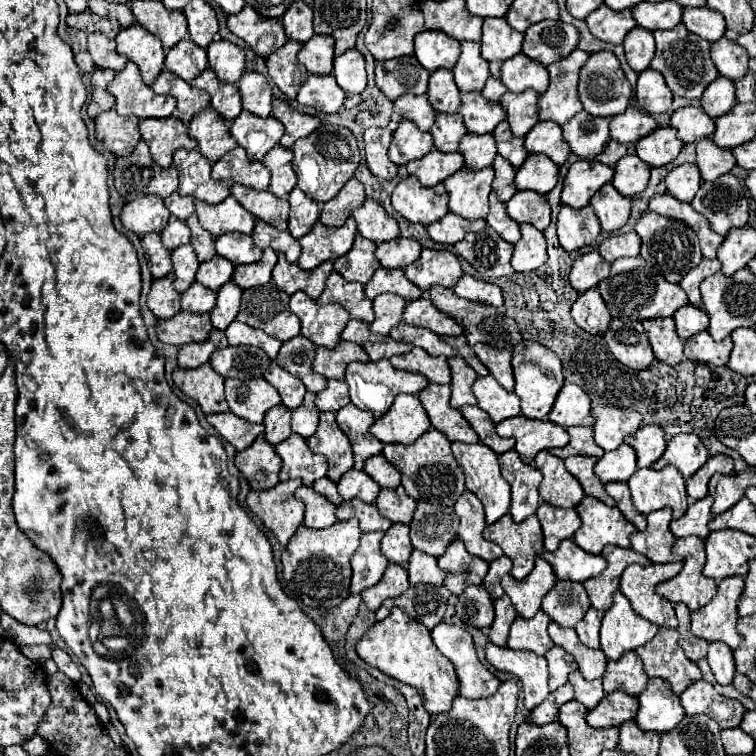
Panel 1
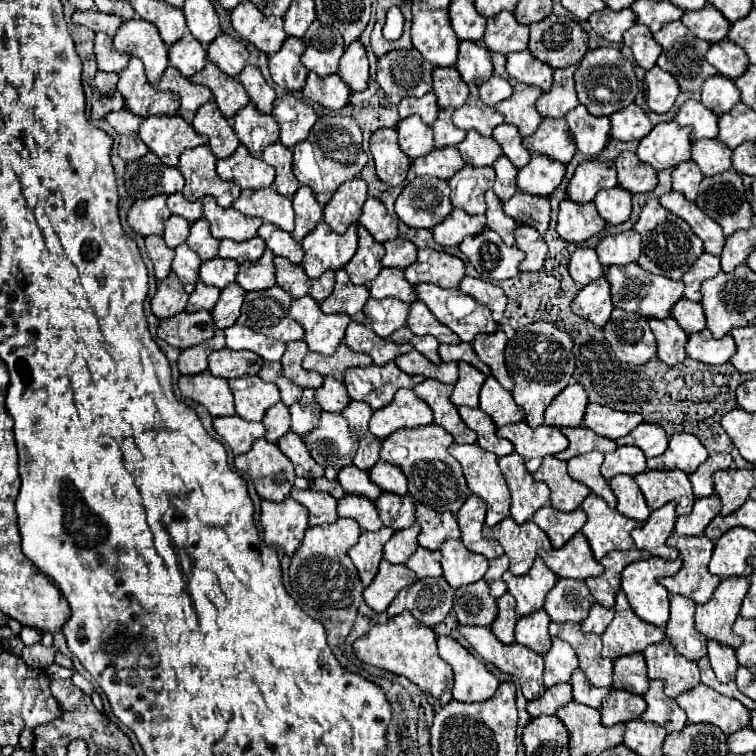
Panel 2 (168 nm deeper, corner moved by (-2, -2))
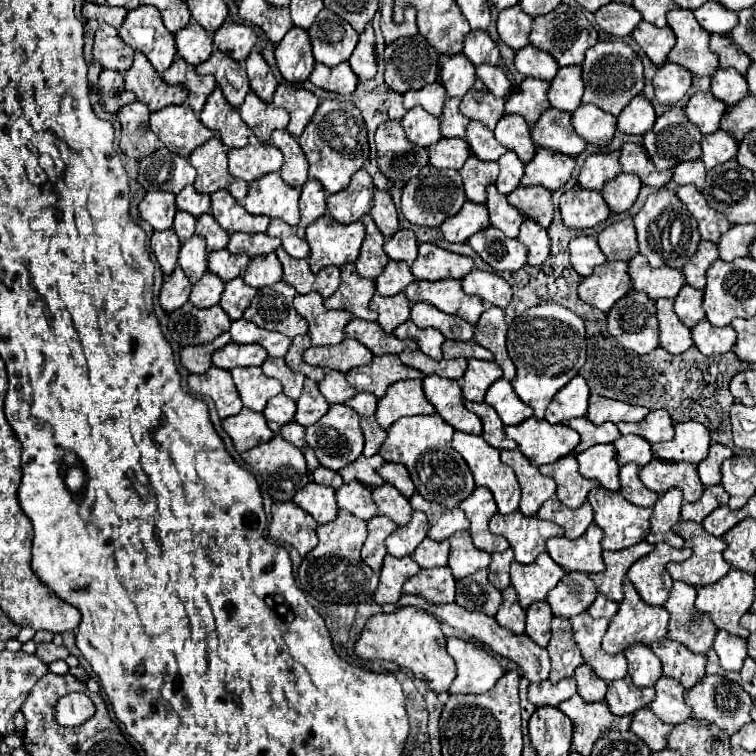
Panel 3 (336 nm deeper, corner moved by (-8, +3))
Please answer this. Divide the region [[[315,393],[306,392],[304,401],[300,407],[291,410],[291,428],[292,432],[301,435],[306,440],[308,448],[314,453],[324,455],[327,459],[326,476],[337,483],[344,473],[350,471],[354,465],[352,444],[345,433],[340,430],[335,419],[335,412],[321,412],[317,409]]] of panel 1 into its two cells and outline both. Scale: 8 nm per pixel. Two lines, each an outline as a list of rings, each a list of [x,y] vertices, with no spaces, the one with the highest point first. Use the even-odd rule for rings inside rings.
[[[306,392],[302,405],[291,410],[292,432],[301,435],[307,440],[316,434],[316,429],[319,425],[319,414],[321,411],[317,409],[314,401],[315,393]]]
[[[320,412],[316,434],[306,440],[308,448],[327,459],[326,476],[337,483],[354,465],[352,444],[340,430],[335,412]]]

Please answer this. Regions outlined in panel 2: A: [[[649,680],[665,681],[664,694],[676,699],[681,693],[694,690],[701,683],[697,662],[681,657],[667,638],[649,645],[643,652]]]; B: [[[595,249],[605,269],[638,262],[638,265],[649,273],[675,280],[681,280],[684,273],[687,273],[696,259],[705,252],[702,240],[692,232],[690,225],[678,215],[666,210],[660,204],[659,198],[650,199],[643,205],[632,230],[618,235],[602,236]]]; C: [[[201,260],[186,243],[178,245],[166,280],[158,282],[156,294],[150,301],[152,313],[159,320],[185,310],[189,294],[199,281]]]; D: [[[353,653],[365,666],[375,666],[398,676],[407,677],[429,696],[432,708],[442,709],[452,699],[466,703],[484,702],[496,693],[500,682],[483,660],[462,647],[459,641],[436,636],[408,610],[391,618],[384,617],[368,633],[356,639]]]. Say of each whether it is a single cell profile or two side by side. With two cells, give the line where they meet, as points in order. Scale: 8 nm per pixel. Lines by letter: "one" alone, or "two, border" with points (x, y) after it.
A: one
B: two, border (632, 230), (640, 237), (638, 261)
C: two, border (171, 272), (174, 273), (188, 294)
D: two, border (437, 636), (436, 647), (439, 656), (450, 665), (452, 670), (451, 695), (453, 698)

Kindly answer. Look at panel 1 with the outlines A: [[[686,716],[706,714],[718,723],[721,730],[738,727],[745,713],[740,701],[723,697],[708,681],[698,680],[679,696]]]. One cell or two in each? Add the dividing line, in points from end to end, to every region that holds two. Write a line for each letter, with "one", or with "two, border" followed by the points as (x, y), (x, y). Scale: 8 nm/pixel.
A: one

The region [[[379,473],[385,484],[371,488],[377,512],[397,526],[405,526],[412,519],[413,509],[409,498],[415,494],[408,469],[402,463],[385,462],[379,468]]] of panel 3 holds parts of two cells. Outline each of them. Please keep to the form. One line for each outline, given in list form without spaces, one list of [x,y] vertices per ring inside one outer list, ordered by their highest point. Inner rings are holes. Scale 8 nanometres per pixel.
[[[385,462],[384,465],[379,468],[379,473],[382,479],[385,480],[385,483],[392,484],[405,498],[410,498],[415,494],[414,484],[404,464]]]
[[[385,483],[371,491],[379,516],[386,516],[397,526],[405,526],[412,519],[410,499],[401,495],[392,484]]]

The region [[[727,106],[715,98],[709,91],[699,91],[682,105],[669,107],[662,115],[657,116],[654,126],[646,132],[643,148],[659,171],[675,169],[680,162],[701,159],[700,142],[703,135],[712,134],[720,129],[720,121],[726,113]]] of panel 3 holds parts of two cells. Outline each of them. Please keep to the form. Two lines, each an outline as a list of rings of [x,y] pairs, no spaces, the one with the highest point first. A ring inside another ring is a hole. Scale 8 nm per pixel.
[[[699,91],[684,102],[683,110],[688,121],[697,126],[702,135],[707,135],[720,129],[727,106],[709,91]]]
[[[682,105],[667,108],[662,115],[657,116],[654,126],[643,136],[643,148],[646,149],[650,160],[659,171],[673,170],[680,162],[697,160],[702,157],[700,142],[703,135],[697,126],[688,121]]]

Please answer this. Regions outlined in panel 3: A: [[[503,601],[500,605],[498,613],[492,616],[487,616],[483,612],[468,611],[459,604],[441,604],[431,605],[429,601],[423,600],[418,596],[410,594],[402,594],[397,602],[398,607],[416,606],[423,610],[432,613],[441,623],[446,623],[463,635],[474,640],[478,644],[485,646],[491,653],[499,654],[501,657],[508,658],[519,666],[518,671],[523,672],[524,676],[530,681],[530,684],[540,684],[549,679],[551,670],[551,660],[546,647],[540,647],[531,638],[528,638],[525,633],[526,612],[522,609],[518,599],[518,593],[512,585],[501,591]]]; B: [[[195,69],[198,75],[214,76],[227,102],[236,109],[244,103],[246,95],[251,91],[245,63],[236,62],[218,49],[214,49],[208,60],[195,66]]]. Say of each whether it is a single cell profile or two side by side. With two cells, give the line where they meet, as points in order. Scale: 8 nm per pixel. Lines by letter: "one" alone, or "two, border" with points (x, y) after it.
A: two, border (494, 617), (504, 628), (510, 629), (517, 634), (525, 633)
B: one

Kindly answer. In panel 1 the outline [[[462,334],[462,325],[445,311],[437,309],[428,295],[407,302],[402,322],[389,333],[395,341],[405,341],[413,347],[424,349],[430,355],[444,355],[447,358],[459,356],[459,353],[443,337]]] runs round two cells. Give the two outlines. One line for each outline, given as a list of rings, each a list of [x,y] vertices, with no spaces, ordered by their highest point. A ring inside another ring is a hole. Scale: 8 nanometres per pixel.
[[[423,295],[420,299],[415,299],[415,301],[407,302],[403,312],[403,320],[408,325],[434,331],[440,337],[463,334],[462,325],[445,311],[437,309],[434,303],[431,303],[428,295]]]
[[[404,320],[390,330],[389,335],[395,341],[411,343],[413,347],[422,348],[433,356],[444,355],[447,358],[459,356],[457,349],[448,345],[444,338],[434,331],[408,325]]]

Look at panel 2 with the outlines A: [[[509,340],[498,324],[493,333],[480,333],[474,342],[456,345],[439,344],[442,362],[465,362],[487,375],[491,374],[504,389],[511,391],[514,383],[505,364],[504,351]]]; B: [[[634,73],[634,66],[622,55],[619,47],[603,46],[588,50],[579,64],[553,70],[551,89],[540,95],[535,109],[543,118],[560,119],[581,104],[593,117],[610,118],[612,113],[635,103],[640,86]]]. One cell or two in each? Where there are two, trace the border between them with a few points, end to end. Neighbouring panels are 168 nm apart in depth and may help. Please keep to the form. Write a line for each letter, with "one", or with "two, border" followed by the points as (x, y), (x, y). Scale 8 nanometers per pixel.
A: two, border (471, 342), (473, 351), (489, 368), (491, 373)
B: two, border (577, 65), (573, 72), (573, 83), (579, 103)

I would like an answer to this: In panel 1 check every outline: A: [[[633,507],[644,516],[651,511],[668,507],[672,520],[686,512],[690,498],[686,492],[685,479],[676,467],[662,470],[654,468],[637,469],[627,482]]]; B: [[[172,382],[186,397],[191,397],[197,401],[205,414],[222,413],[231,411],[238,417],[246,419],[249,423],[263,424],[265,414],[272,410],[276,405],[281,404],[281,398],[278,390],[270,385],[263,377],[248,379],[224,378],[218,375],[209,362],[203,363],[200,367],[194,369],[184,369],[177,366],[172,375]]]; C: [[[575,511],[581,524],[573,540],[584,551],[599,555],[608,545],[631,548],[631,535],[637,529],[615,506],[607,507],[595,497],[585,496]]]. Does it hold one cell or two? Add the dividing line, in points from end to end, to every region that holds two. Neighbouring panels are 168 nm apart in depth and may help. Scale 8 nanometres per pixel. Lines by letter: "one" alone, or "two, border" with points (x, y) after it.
A: one
B: two, border (225, 378), (224, 398), (229, 409)
C: one

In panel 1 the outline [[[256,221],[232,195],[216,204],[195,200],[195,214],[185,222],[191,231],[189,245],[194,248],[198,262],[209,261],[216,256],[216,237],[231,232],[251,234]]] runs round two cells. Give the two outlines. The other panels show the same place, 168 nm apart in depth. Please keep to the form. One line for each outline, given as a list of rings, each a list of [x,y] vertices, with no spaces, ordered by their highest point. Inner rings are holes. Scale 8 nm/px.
[[[232,195],[216,204],[195,200],[195,214],[200,226],[215,238],[231,232],[251,234],[257,221]]]
[[[196,214],[186,219],[186,226],[190,228],[191,239],[189,245],[194,248],[198,262],[206,262],[216,256],[214,240],[215,237],[200,226],[199,219]]]

